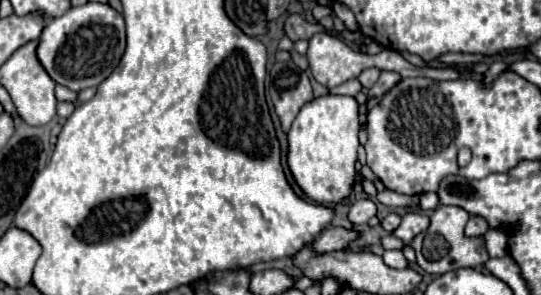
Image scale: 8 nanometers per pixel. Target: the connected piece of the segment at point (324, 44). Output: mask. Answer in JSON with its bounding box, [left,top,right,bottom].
[308,33,482,87]

